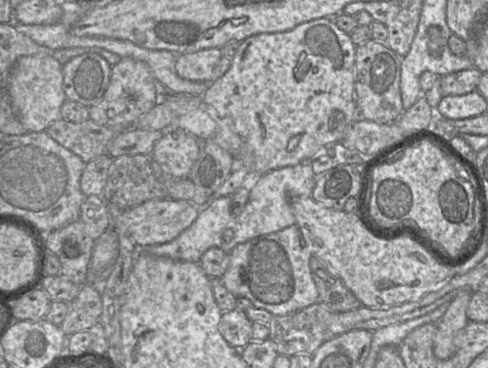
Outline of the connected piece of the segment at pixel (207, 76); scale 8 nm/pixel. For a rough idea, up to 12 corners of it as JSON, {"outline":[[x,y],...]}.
{"outline":[[221,48],[180,54],[176,73],[190,81],[214,82]]}

